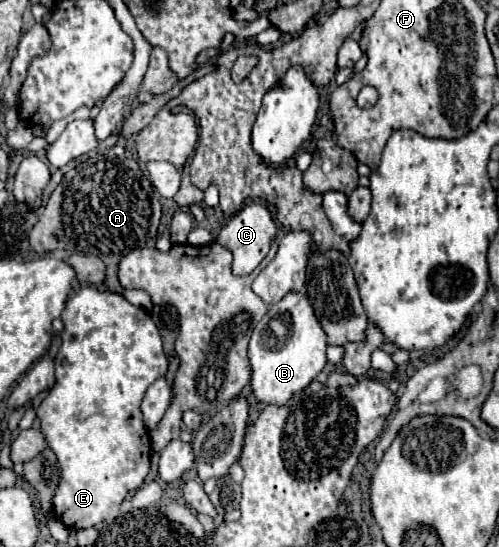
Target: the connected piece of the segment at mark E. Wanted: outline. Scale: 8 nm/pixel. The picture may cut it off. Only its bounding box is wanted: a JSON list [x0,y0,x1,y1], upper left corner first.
[37,287,169,529]

